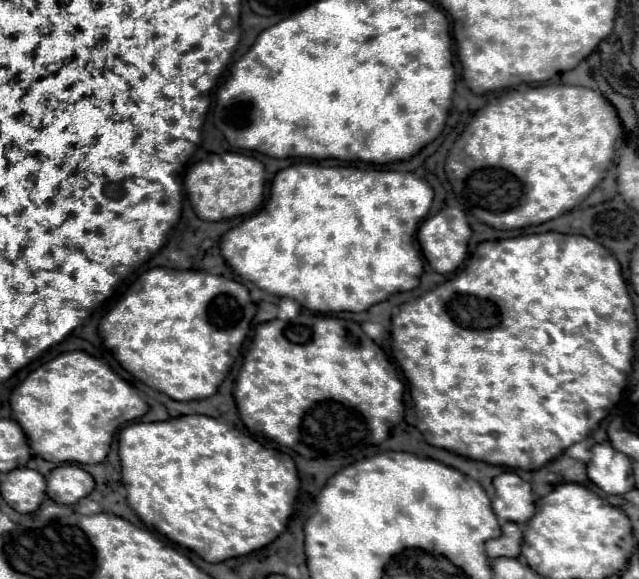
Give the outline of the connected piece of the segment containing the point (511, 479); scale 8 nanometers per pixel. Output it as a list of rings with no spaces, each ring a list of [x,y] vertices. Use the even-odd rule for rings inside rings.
[[[503,472],[493,478],[495,498],[493,512],[501,522],[523,524],[535,514],[535,496],[531,484],[521,480],[515,472]]]

